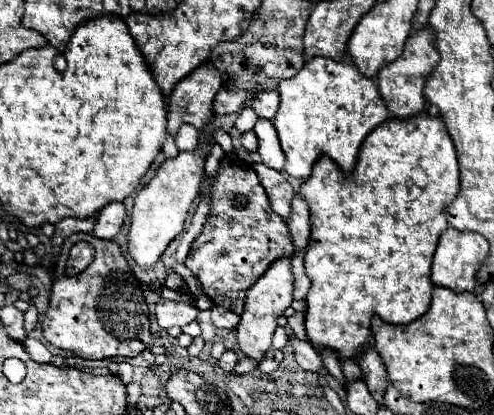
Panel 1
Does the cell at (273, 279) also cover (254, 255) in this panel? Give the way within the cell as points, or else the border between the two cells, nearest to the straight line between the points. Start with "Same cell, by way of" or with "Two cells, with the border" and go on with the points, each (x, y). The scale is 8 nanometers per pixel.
Two cells, with the border (239, 317), (244, 311), (247, 291), (258, 281), (258, 278), (261, 278), (262, 274), (278, 258), (290, 258)

